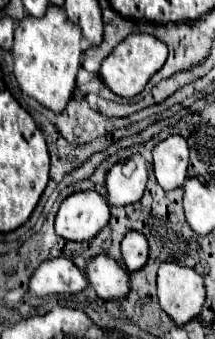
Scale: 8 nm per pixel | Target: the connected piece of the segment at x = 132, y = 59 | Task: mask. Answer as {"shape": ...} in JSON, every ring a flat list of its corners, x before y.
{"shape":[[129,34,123,42,119,42,111,54,101,62,101,80,119,96,125,98,133,98,139,92,143,92,145,84,149,82,149,78,161,70,161,66,165,64,167,58,167,46,165,42,161,42,159,38,155,38,153,34]]}

